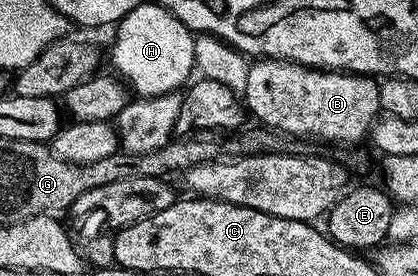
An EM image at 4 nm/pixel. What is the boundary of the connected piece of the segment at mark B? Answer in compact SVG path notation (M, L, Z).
M261 58L249 66L242 99L246 104L247 114L257 124L278 131L285 137L291 137L297 141L325 139L328 143L360 145L363 139L365 142L369 138L372 125L382 111L379 105L379 87L379 82L371 75L353 75L342 71L313 69L282 59Z

